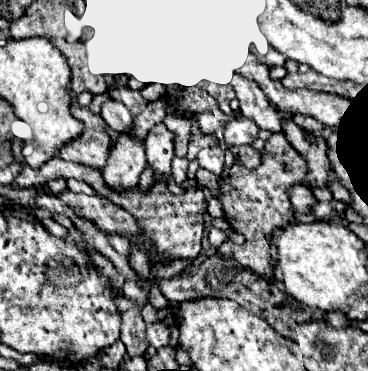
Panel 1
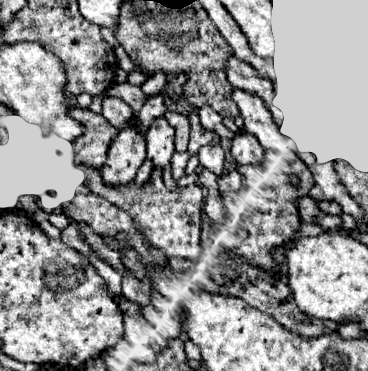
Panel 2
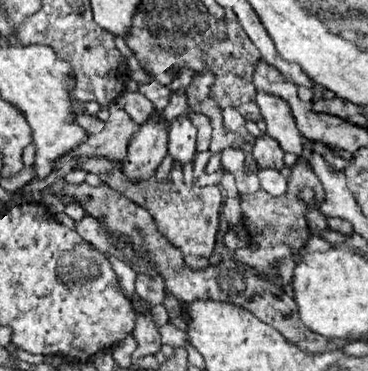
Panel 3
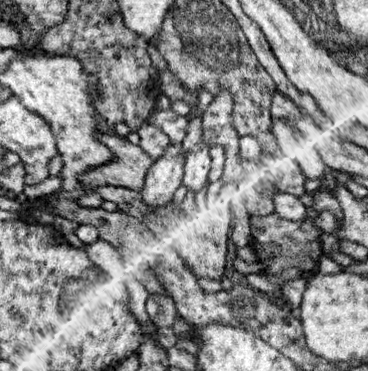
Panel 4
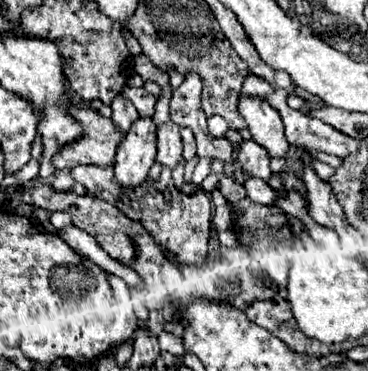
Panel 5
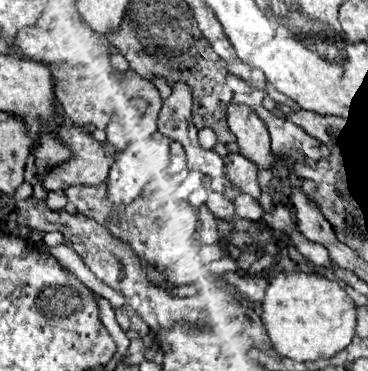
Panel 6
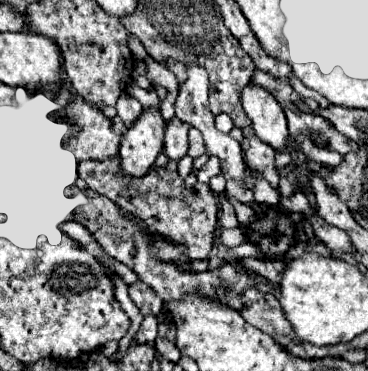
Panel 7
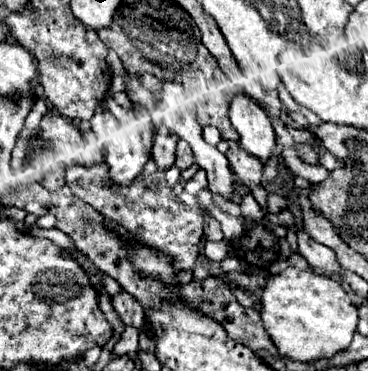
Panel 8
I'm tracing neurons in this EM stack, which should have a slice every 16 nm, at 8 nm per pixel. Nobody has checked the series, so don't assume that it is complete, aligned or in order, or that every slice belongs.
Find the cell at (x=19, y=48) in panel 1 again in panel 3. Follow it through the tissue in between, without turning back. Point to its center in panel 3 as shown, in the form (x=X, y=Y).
(x=31, y=76)

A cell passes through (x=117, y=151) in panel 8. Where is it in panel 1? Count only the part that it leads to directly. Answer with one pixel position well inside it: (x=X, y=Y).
(x=127, y=161)

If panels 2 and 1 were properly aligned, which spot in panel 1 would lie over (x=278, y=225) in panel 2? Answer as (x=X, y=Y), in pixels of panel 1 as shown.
(x=267, y=212)

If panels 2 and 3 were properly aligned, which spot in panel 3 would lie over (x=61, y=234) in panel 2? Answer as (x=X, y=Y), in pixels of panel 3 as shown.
(x=78, y=227)

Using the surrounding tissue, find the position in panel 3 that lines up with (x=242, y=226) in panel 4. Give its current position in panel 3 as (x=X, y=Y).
(x=234, y=204)

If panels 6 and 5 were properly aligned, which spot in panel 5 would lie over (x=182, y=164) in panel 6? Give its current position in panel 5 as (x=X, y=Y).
(x=193, y=151)

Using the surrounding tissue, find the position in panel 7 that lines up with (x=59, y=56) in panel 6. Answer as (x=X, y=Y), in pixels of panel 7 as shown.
(x=67, y=33)

